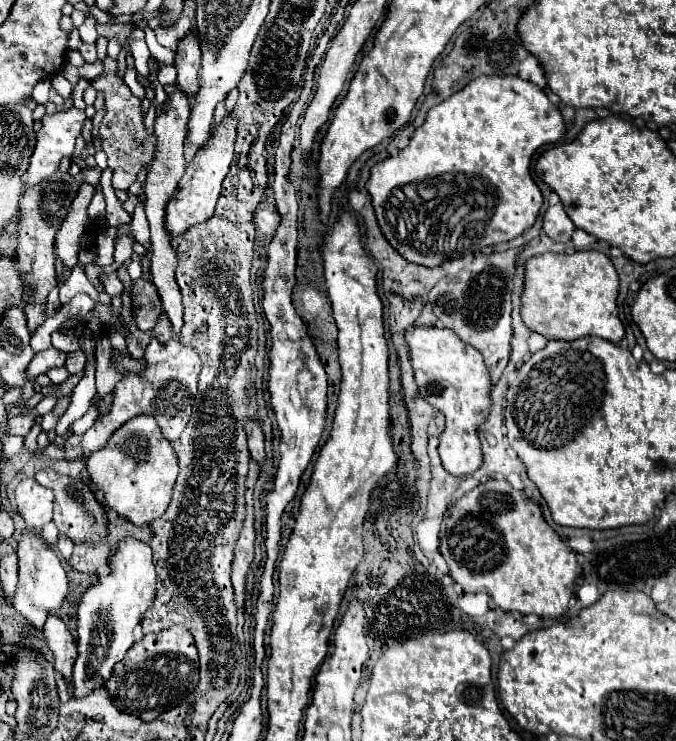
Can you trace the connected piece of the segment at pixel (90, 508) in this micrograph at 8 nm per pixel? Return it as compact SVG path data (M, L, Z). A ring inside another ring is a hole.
M41 470L41 472L35 474L35 480L55 492L53 522L59 528L61 536L69 538L75 544L89 544L89 546L95 546L95 544L107 540L107 536L109 536L109 532L107 532L107 516L105 516L107 512L97 502L95 492L91 490L91 486L87 482L71 478L71 476L57 474L55 470Z

